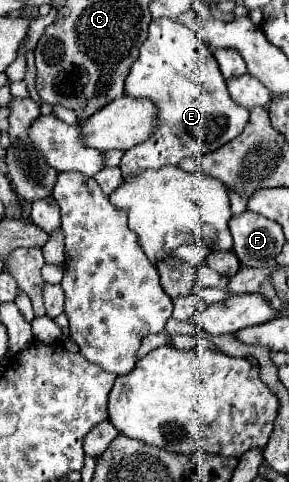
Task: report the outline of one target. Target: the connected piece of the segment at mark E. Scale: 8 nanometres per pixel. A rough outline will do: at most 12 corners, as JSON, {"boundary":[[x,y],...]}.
{"boundary":[[154,19],[126,95],[158,107],[124,175],[202,157],[244,131],[208,43]]}

